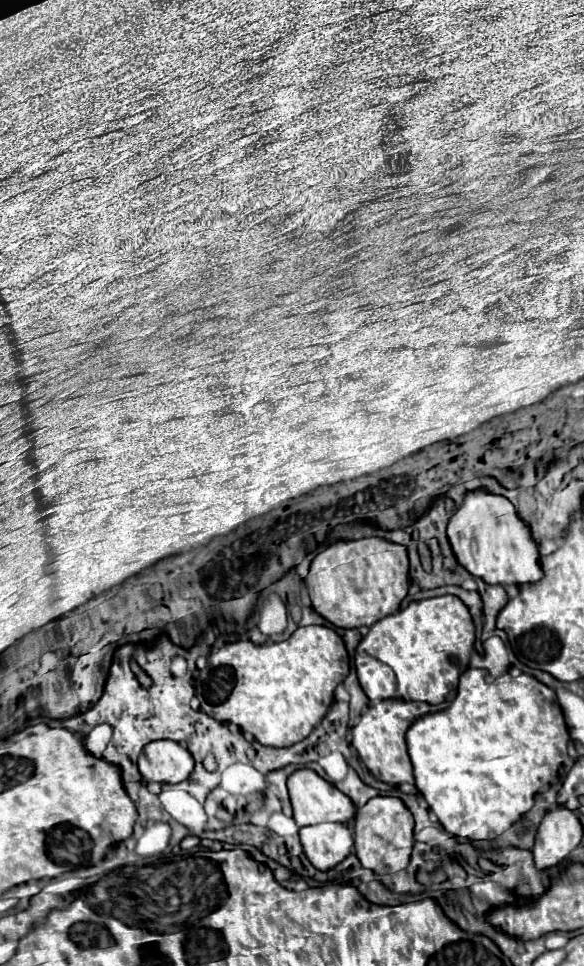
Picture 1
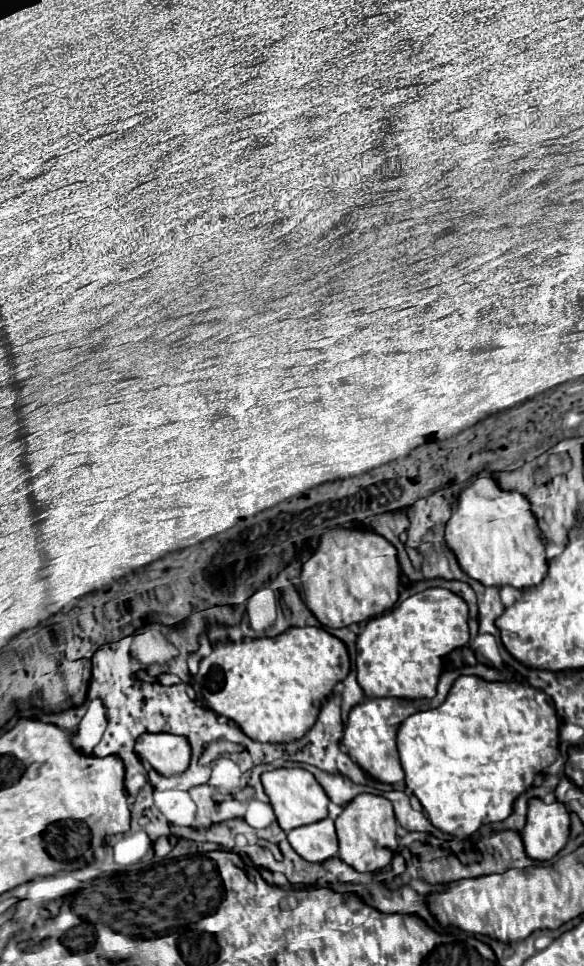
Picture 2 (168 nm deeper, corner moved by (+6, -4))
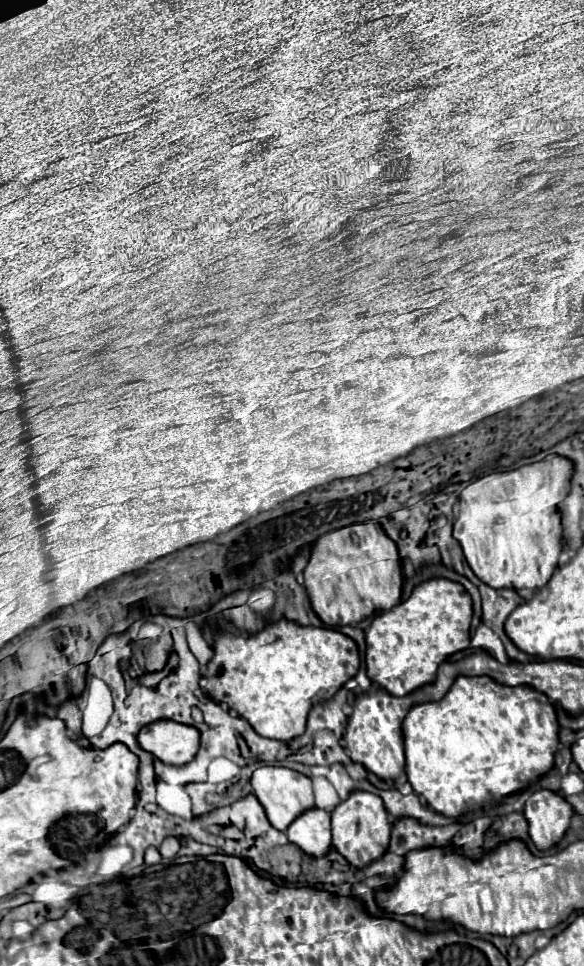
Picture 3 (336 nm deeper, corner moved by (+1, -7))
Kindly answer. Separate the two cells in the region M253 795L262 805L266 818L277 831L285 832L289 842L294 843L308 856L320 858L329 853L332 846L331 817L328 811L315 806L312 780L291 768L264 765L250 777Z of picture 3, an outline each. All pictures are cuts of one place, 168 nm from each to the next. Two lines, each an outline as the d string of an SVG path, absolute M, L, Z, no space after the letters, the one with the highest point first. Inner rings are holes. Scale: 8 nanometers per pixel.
M264 765L258 767L250 777L253 795L262 805L266 818L277 831L286 831L290 822L294 821L298 814L304 813L315 806L312 780L302 773L297 773L291 768Z
M314 806L298 814L286 828L285 836L308 856L320 858L332 846L331 817L328 811Z

